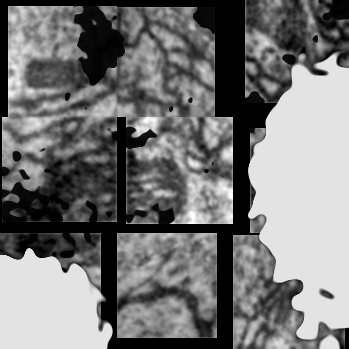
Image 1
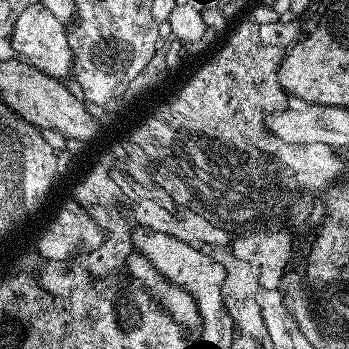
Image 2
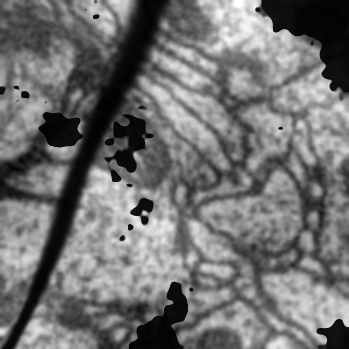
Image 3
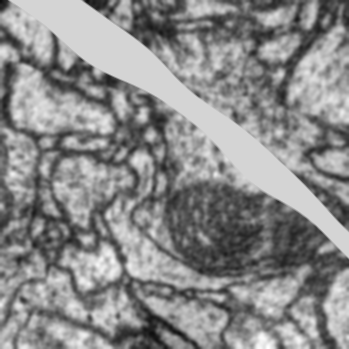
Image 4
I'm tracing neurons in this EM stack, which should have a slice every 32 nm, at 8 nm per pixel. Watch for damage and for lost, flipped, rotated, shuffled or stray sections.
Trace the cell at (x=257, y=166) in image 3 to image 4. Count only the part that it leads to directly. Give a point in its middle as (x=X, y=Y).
(x=93, y=270)

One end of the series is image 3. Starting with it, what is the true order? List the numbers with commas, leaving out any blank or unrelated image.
3, 1, 2, 4

